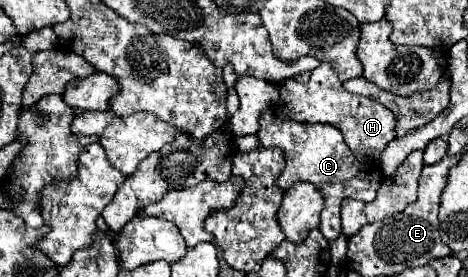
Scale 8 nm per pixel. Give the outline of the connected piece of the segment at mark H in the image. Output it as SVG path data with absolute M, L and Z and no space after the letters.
M320 63L310 77L310 83L302 85L292 79L284 81L280 85L280 99L278 99L278 109L288 115L294 121L300 123L330 123L336 129L342 131L346 145L354 153L356 159L362 159L362 163L376 167L380 153L384 147L396 137L394 135L394 115L380 105L378 101L370 97L360 97L352 95L342 87L342 81L338 75L328 67L328 63Z

